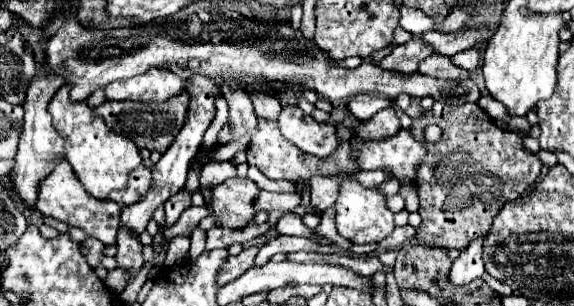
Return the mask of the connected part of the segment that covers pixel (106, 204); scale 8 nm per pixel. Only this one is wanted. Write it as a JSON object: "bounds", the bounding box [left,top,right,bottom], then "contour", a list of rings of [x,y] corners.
{"bounds":[37,160,121,246],"contour":[[[67,160],[59,162],[53,168],[53,172],[47,176],[47,180],[43,180],[43,184],[39,186],[37,210],[43,216],[51,216],[59,222],[65,222],[69,226],[85,230],[89,236],[101,240],[105,246],[115,244],[117,230],[119,230],[119,214],[121,214],[119,204],[115,204],[113,200],[95,200],[93,196],[89,196],[83,190],[83,186],[79,184],[79,180],[77,180],[77,176],[75,176],[75,172]]]}

